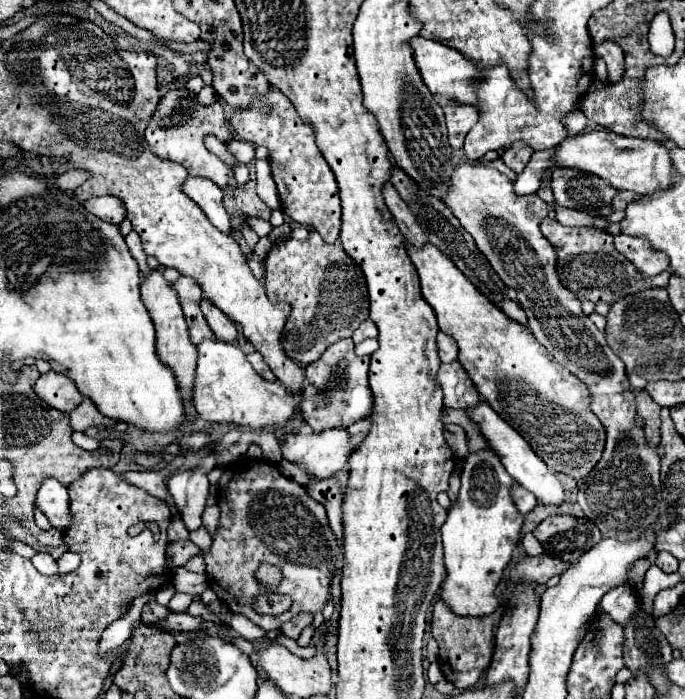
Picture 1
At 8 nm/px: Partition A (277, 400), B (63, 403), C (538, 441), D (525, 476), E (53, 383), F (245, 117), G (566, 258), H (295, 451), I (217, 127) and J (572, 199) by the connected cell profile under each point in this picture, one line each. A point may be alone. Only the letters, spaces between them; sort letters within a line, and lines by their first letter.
A
B E
C
D
F
G
H
I
J

